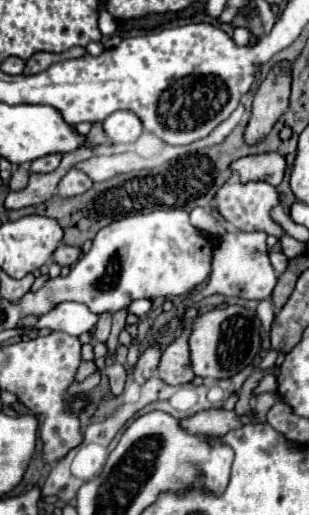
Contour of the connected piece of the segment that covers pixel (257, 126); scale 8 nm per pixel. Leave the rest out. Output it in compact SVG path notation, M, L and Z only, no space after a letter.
M281 60L261 82L253 98L253 116L245 130L247 144L255 144L267 136L279 116L287 110L291 96L291 68L293 64L289 60Z

